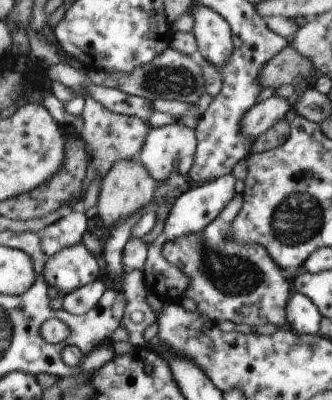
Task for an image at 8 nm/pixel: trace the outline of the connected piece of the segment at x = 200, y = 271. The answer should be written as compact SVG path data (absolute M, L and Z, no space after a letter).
M241 193L234 195L228 206L222 208L221 214L217 216L208 226L202 228L200 232L182 234L178 238L162 244L162 258L178 267L188 278L188 286L184 290L183 297L188 297L196 302L196 309L202 316L214 323L222 323L228 320L232 324L246 324L246 326L258 326L260 324L274 324L277 328L286 327L286 312L284 304L288 303L288 288L290 284L278 270L278 264L274 264L273 258L259 244L236 244L228 240L230 224L241 210L241 203L244 198Z

